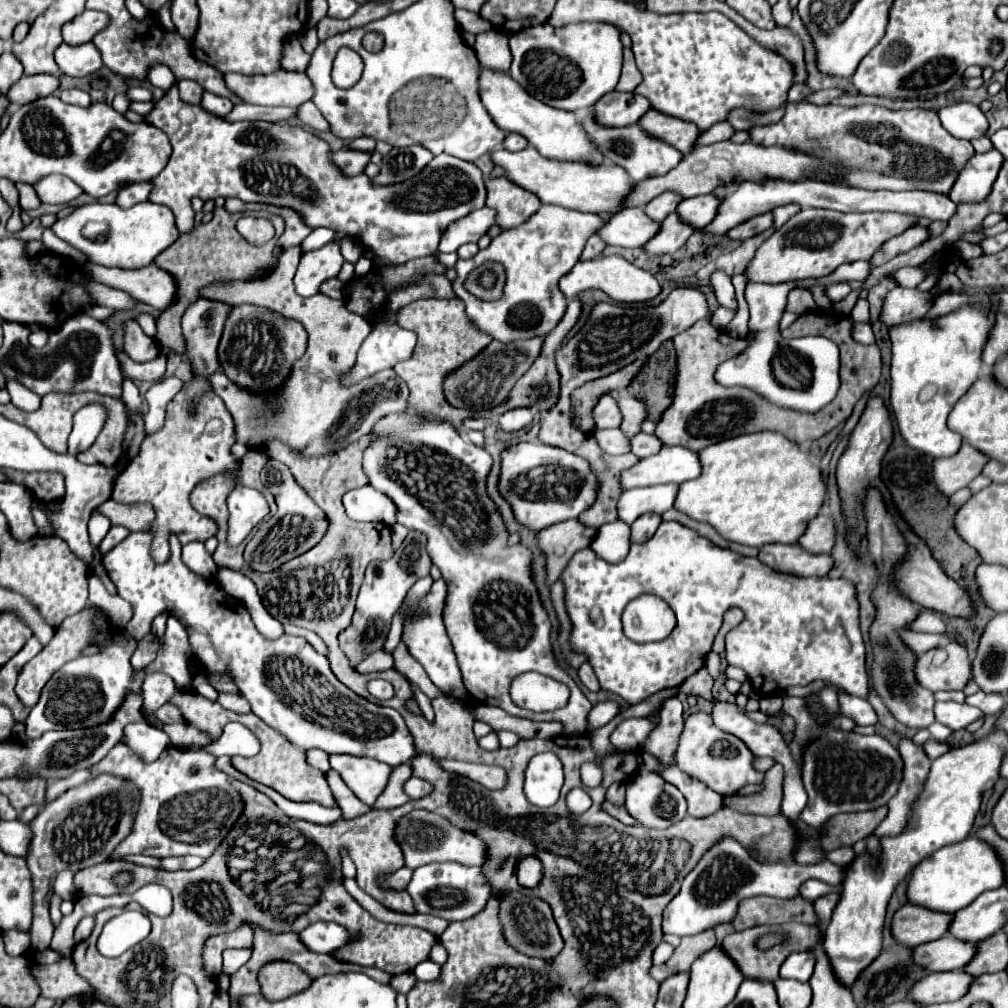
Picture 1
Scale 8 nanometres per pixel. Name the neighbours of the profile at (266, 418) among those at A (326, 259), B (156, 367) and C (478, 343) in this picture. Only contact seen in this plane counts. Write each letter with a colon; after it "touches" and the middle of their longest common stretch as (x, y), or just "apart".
A: touches (293, 282)
B: apart
C: touches (406, 383)

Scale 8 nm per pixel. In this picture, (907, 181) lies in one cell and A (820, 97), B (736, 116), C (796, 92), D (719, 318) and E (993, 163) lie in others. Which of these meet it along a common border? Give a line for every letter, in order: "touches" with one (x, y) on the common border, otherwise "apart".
A: touches (817, 104)
B: touches (768, 124)
C: touches (796, 101)
D: apart
E: touches (959, 171)

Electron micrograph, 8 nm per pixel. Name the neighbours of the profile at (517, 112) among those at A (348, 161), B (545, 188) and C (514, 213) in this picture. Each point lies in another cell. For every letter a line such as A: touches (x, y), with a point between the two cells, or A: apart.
A: apart
B: touches (563, 160)
C: apart

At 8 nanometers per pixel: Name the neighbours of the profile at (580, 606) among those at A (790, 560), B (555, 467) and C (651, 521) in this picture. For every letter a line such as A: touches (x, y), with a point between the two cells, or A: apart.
A: touches (787, 572)
B: apart
C: touches (648, 538)

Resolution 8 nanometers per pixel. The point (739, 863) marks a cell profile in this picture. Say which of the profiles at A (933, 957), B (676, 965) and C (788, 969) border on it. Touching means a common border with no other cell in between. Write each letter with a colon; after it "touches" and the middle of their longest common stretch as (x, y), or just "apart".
A: apart
B: touches (698, 932)
C: apart

